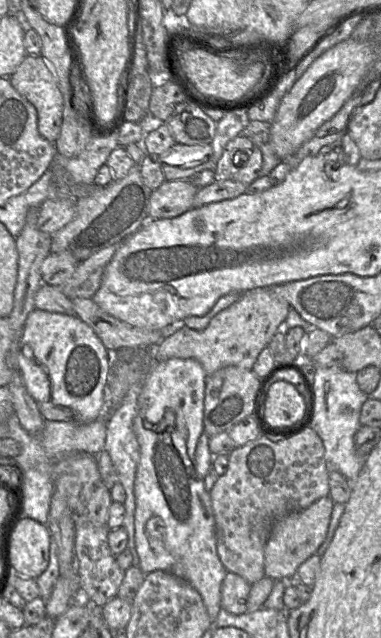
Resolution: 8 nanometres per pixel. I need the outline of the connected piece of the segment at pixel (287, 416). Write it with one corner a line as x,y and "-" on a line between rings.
280,380
270,387
265,403
265,418
270,426
292,425
303,410
304,401
292,383

